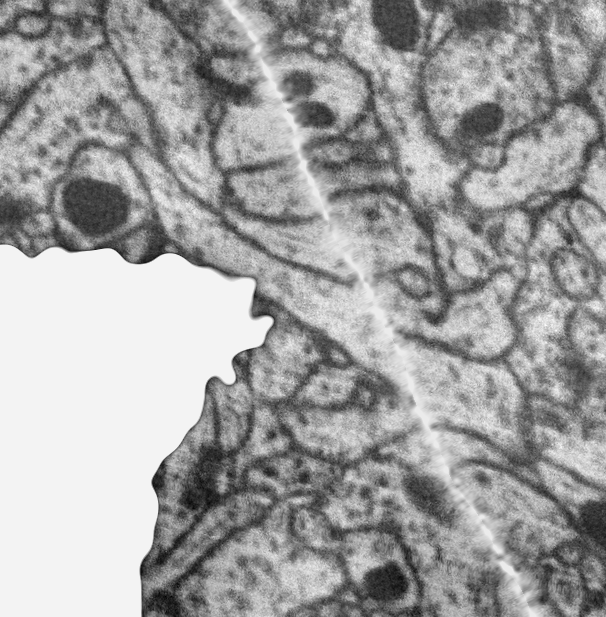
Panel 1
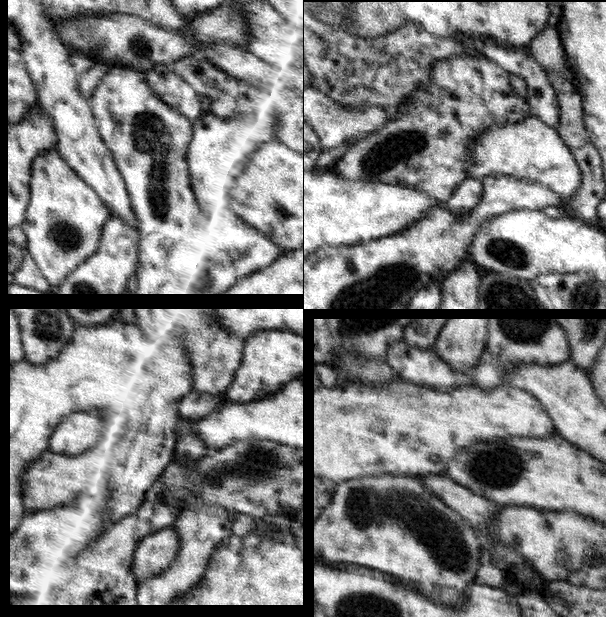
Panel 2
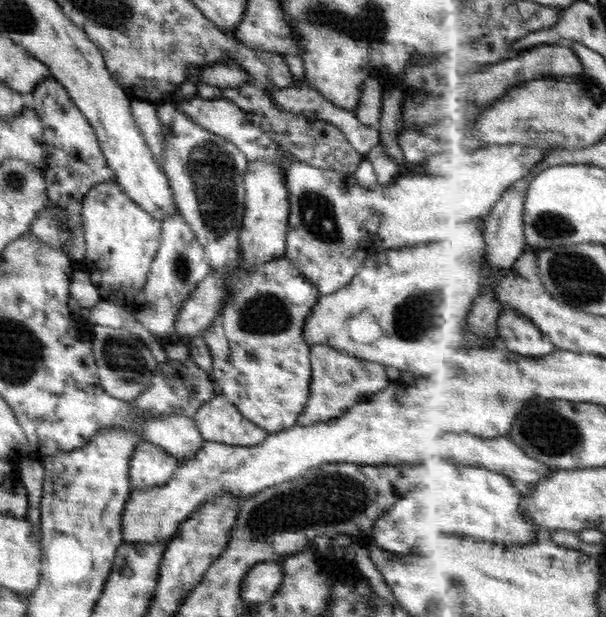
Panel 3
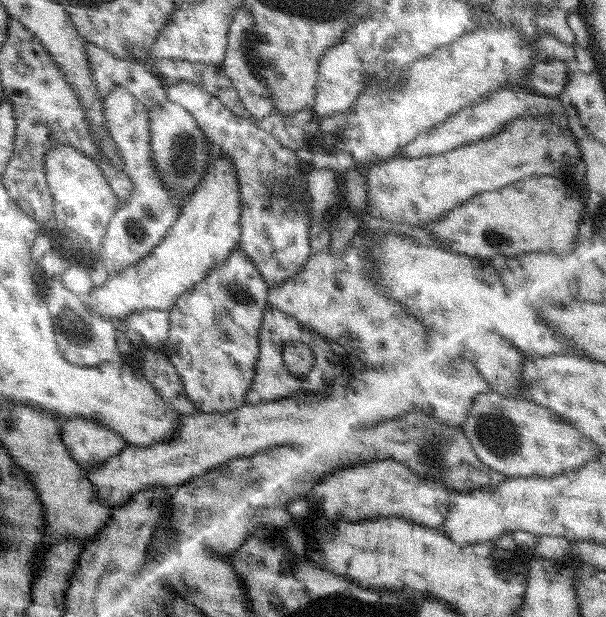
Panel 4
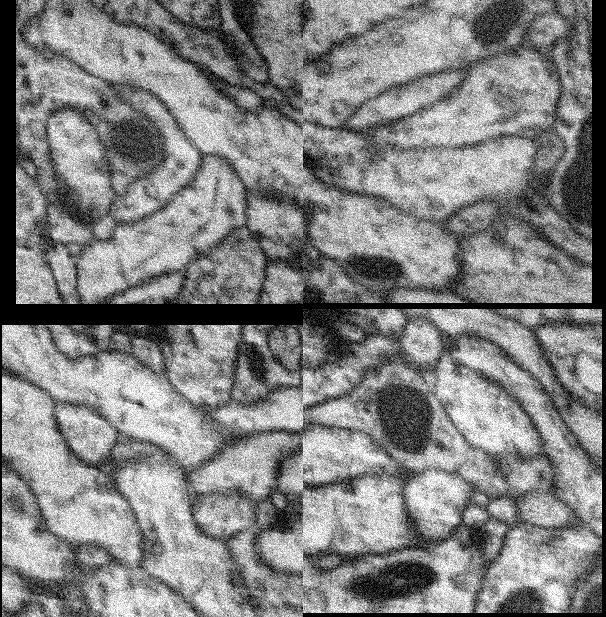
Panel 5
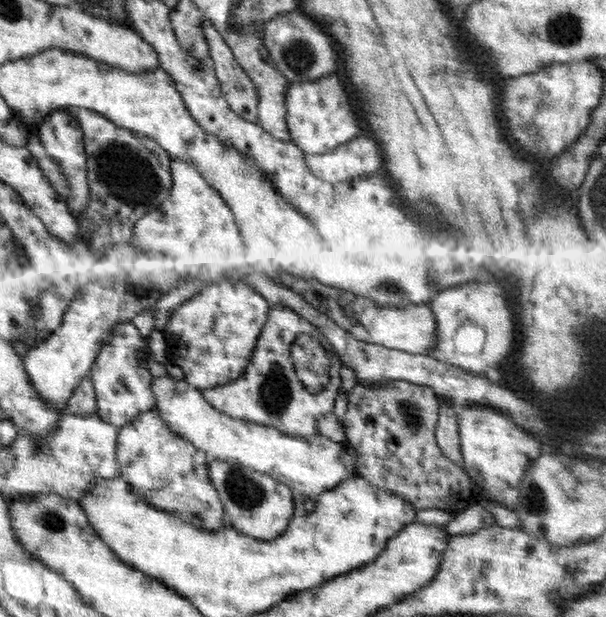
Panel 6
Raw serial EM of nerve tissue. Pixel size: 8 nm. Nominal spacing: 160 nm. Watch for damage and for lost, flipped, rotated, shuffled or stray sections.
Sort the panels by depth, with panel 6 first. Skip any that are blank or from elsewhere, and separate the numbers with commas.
6, 5, 4, 3, 2, 1

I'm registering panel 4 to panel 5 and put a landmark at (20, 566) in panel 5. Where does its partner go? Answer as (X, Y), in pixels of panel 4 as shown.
(25, 577)

